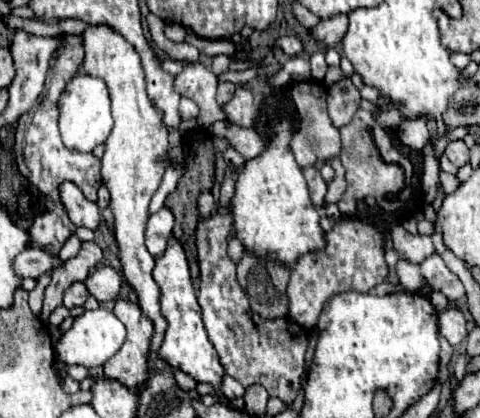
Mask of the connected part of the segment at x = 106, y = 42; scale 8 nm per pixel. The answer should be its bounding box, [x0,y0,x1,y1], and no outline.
[83,24,167,362]

